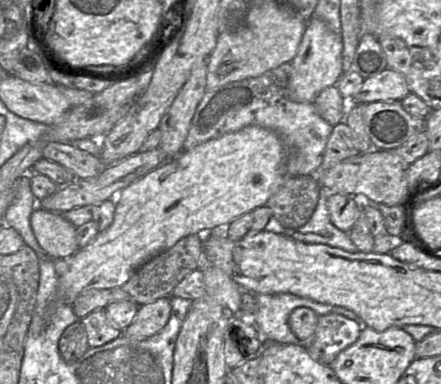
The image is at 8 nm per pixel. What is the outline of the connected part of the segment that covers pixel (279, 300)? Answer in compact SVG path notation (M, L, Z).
M255 294L255 297L258 309L254 325L265 340L275 341L279 344L301 343L288 325L289 315L299 307L309 308L318 316L336 313L360 322L360 318L347 308L319 303L293 294Z

